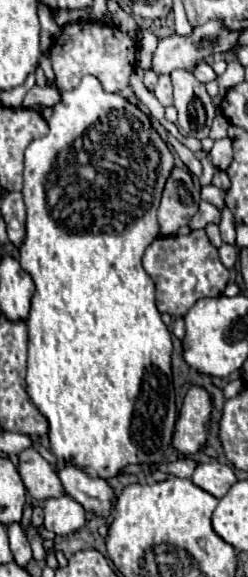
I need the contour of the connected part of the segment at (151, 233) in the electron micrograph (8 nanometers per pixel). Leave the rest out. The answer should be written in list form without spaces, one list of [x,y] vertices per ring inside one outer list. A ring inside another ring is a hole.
[[[85,76],[75,90],[61,92],[61,102],[57,106],[53,106],[53,116],[49,118],[49,134],[45,138],[39,138],[39,140],[31,142],[25,150],[25,182],[23,182],[21,192],[23,192],[25,208],[27,208],[27,236],[25,236],[25,242],[19,248],[19,264],[21,264],[23,270],[29,272],[29,276],[35,282],[35,296],[31,300],[31,314],[29,314],[29,320],[27,320],[29,358],[27,358],[25,382],[27,382],[29,400],[35,404],[35,408],[49,422],[49,434],[47,436],[49,436],[49,448],[57,458],[57,470],[61,470],[65,466],[77,466],[79,470],[83,470],[91,478],[109,480],[113,476],[119,476],[123,472],[123,468],[129,466],[129,464],[149,464],[149,466],[153,466],[153,464],[165,462],[171,456],[169,448],[171,448],[171,438],[173,438],[173,428],[175,428],[175,418],[177,418],[175,390],[173,390],[173,384],[171,384],[171,348],[173,346],[171,346],[171,334],[169,334],[167,326],[163,324],[161,314],[155,306],[155,284],[149,278],[149,274],[143,270],[143,264],[141,264],[141,256],[143,256],[145,248],[159,236],[157,208],[159,208],[159,198],[161,198],[167,174],[171,174],[171,166],[173,166],[173,156],[167,150],[167,144],[151,128],[149,118],[139,108],[125,102],[125,98],[121,98],[119,94],[107,94],[99,86],[95,76]],[[111,110],[123,110],[131,118],[135,118],[143,124],[143,130],[149,132],[149,140],[159,152],[157,170],[147,170],[147,174],[119,174],[119,176],[123,176],[123,180],[111,182],[113,174],[103,172],[101,170],[103,166],[85,166],[81,170],[81,168],[73,168],[71,164],[67,164],[67,154],[73,148],[73,142],[79,136],[83,136],[95,122],[99,122],[103,116],[107,116]]]

